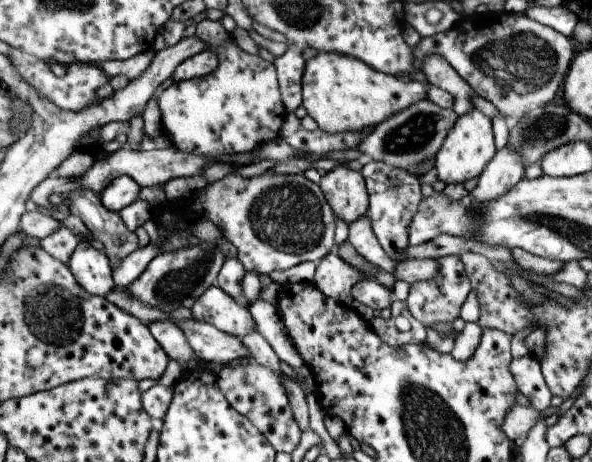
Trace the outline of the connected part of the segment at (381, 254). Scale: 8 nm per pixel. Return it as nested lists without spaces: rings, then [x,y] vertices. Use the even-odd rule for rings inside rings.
[[[361,216],[359,220],[348,224],[348,228],[348,241],[371,266],[377,266],[377,268],[381,268],[385,270],[385,272],[395,272],[396,261],[394,261],[385,250],[383,250],[381,244],[379,244],[371,228],[369,216]]]

